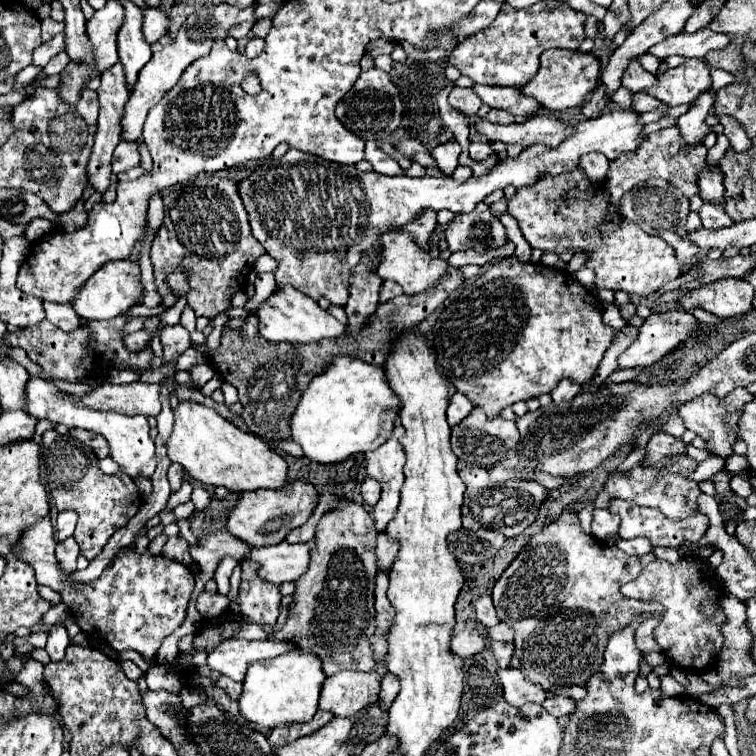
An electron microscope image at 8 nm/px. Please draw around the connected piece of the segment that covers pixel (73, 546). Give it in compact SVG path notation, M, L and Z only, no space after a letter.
M70 537L66 543L56 545L56 559L62 569L62 573L72 573L76 571L76 559L78 559L78 543Z

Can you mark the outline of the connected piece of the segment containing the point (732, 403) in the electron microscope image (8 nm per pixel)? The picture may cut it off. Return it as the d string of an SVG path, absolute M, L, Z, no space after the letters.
M744 387L734 389L734 391L728 393L724 399L718 399L712 391L708 391L708 393L704 393L704 395L692 399L690 403L680 405L680 407L678 407L678 415L684 419L686 429L692 429L696 435L700 435L702 439L706 439L706 443L708 443L706 447L708 447L714 455L726 459L726 457L732 455L732 443L736 441L736 435L734 435L734 419L728 419L728 421L726 421L726 415L734 415L734 411L740 413L742 407L744 407L748 401L752 401L752 399L754 399L754 395L748 393Z

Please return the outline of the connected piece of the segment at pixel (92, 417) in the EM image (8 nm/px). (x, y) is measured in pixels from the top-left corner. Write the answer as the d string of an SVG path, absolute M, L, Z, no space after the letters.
M30 377L30 383L26 385L26 401L28 401L28 413L36 419L48 419L52 423L64 423L70 427L88 429L96 435L102 435L108 441L110 457L122 467L122 471L130 477L146 477L150 479L156 469L156 457L154 457L154 441L148 437L148 417L146 415L124 415L118 411L96 411L86 405L80 405L72 399L70 393L58 389L54 383Z

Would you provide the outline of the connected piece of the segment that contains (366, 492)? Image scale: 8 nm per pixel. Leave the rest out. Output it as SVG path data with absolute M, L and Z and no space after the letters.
M366 477L362 483L362 497L366 505L374 505L380 499L380 483L374 477Z

